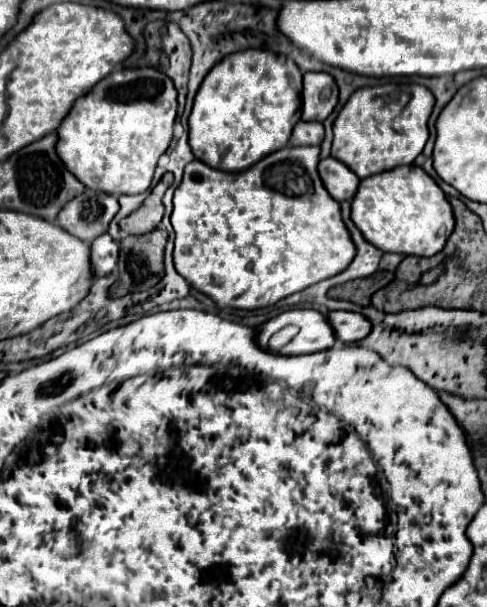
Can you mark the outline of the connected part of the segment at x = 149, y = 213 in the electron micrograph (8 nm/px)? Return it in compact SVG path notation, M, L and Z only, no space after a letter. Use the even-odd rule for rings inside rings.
M165 173L163 179L157 183L157 187L149 193L149 197L141 203L139 209L135 209L131 215L127 215L121 221L121 229L129 235L143 235L153 231L161 219L163 219L163 195L167 187L173 183L173 173Z

